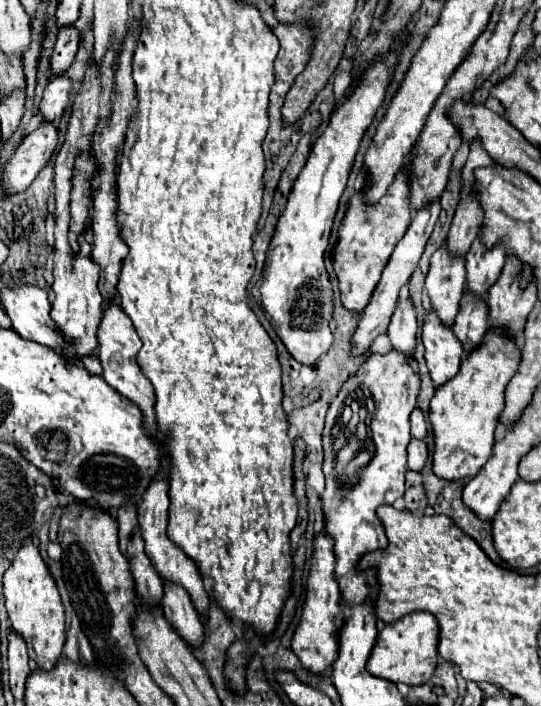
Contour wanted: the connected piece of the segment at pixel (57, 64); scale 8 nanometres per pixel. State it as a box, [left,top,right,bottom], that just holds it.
[52,25,80,75]

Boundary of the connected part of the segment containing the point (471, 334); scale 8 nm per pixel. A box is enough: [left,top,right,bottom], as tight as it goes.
[454,291,488,355]

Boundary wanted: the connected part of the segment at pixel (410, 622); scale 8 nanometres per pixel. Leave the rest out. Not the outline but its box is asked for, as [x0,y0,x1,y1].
[368,611,438,685]

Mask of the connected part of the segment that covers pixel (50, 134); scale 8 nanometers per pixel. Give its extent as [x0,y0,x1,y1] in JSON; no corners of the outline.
[2,121,58,193]

